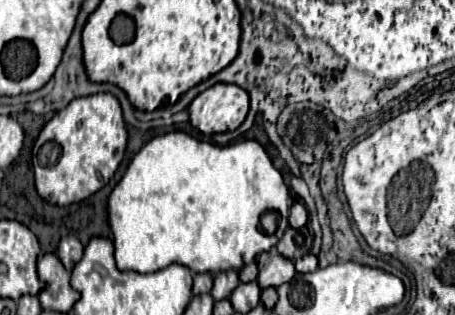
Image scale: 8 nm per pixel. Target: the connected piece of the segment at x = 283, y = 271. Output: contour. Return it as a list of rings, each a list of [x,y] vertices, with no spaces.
[[[275,248],[269,250],[269,252],[263,252],[263,254],[257,258],[257,266],[259,266],[257,282],[259,282],[259,286],[261,286],[263,290],[269,288],[269,286],[277,288],[277,286],[289,282],[289,280],[295,276],[293,262],[287,260],[285,256],[281,256]]]

